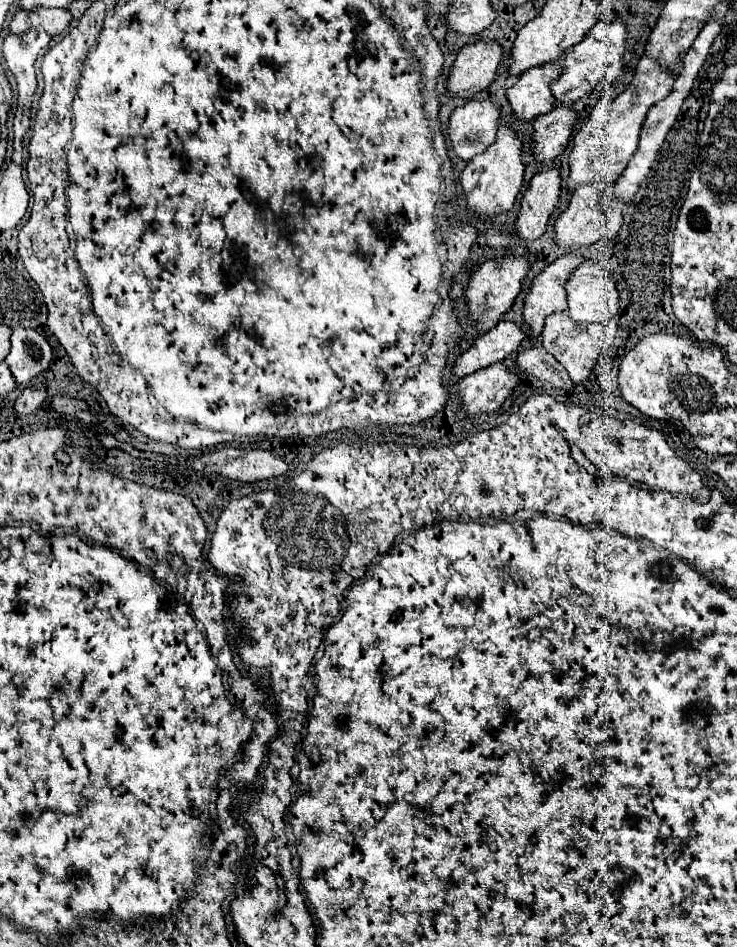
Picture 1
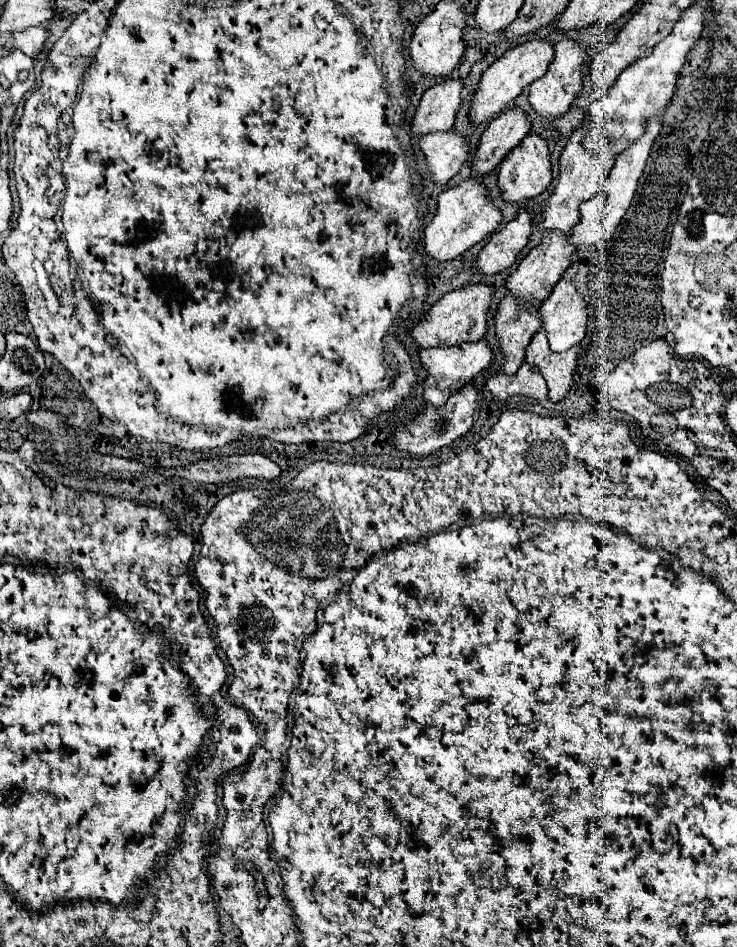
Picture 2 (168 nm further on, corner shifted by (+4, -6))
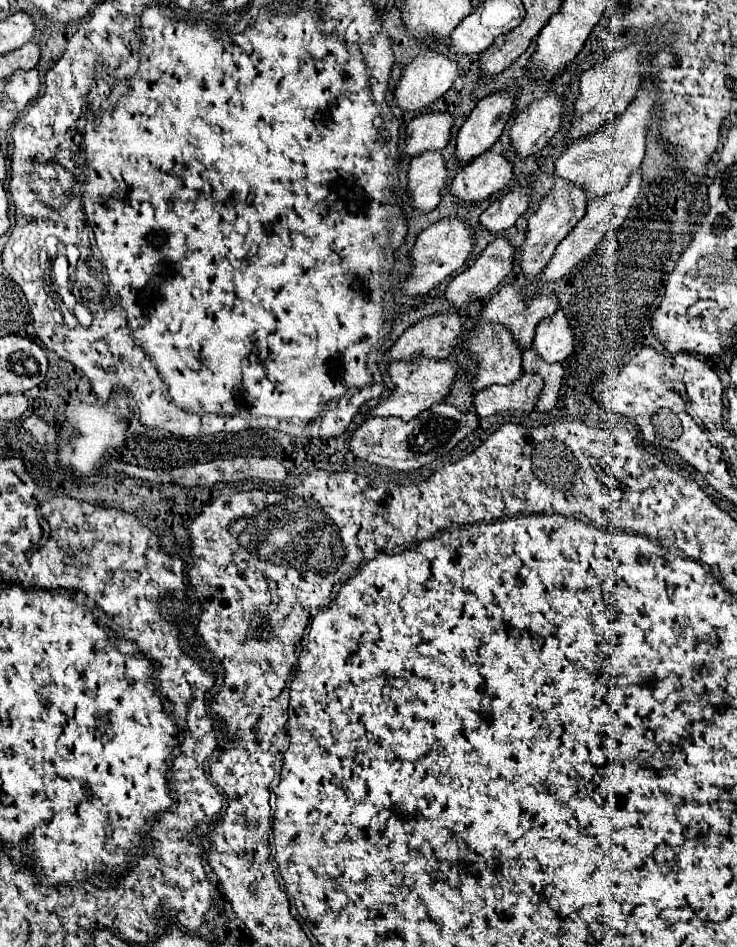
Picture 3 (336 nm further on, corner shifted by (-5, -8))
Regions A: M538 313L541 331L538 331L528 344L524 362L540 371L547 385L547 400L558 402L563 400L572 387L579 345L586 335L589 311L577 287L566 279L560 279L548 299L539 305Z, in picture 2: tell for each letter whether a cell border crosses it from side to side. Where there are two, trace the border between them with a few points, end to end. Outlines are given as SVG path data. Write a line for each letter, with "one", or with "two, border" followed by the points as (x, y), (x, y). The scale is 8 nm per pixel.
A: two, border (541, 330), (547, 337), (548, 347), (551, 351), (564, 351), (569, 347), (578, 345)

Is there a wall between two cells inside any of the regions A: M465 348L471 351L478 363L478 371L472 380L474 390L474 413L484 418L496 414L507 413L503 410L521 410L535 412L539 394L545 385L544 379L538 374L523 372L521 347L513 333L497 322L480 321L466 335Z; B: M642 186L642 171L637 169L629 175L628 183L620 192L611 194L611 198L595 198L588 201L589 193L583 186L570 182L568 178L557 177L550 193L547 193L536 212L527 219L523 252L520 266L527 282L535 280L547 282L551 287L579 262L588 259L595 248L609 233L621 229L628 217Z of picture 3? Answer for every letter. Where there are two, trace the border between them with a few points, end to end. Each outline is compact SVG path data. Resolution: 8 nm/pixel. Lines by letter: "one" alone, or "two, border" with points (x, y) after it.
A: two, border (524, 373), (510, 383), (492, 384), (474, 391)
B: two, border (588, 201), (582, 218), (556, 246), (549, 262), (538, 275), (538, 278)

